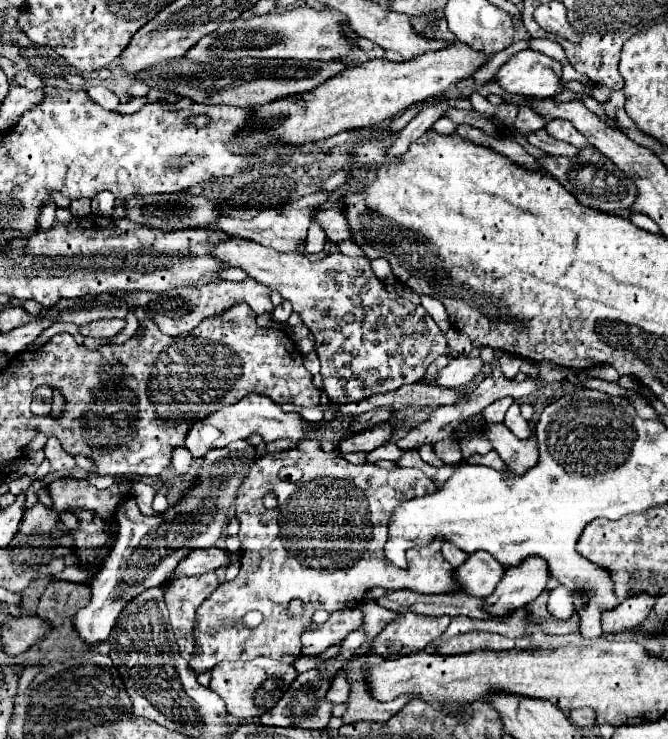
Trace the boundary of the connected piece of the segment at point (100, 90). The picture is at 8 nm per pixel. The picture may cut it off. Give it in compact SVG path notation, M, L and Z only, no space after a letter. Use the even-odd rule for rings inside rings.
M102 85L88 87L86 91L88 91L90 99L96 101L96 103L100 103L104 109L112 109L112 111L116 111L116 109L120 107L120 99L118 99L112 91L108 91L106 87L102 87ZM114 97L116 97L116 99L114 99Z

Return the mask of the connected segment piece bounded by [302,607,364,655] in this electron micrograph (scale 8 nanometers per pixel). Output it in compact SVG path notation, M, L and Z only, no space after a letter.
M358 607L336 611L324 625L312 623L302 635L302 655L320 655L330 645L340 643L350 631L362 625L362 611Z

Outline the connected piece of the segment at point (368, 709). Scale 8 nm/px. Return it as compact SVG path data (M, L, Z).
M348 663L344 665L344 671L348 673L350 681L350 699L348 709L342 715L344 723L356 723L356 721L388 721L392 715L396 715L408 701L410 695L400 695L400 699L394 699L390 703L380 703L378 699L372 699L372 693L368 693L368 681L364 679L364 669L360 663Z

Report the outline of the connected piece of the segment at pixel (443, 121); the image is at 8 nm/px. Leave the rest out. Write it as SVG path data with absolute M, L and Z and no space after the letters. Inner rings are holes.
M440 117L440 119L432 125L430 133L438 133L438 135L452 135L452 133L454 133L454 129L456 129L456 125L454 125L450 119Z

